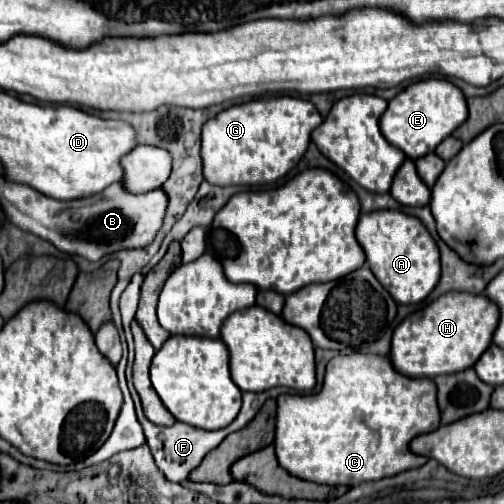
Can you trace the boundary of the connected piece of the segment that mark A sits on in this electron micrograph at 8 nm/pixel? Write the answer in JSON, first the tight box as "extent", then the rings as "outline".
{"extent":[356,211,440,303],"outline":[[[372,211],[360,215],[356,225],[356,239],[366,253],[366,261],[372,273],[386,285],[386,291],[398,303],[424,301],[440,279],[440,253],[420,219],[404,215],[400,211]]]}

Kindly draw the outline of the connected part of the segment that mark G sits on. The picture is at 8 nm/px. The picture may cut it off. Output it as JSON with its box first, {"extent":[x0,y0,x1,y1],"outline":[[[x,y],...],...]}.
{"extent":[202,97,322,185],"outline":[[[298,97],[254,99],[220,111],[202,129],[204,177],[212,185],[264,185],[284,177],[306,153],[310,133],[322,123],[318,109]]]}

